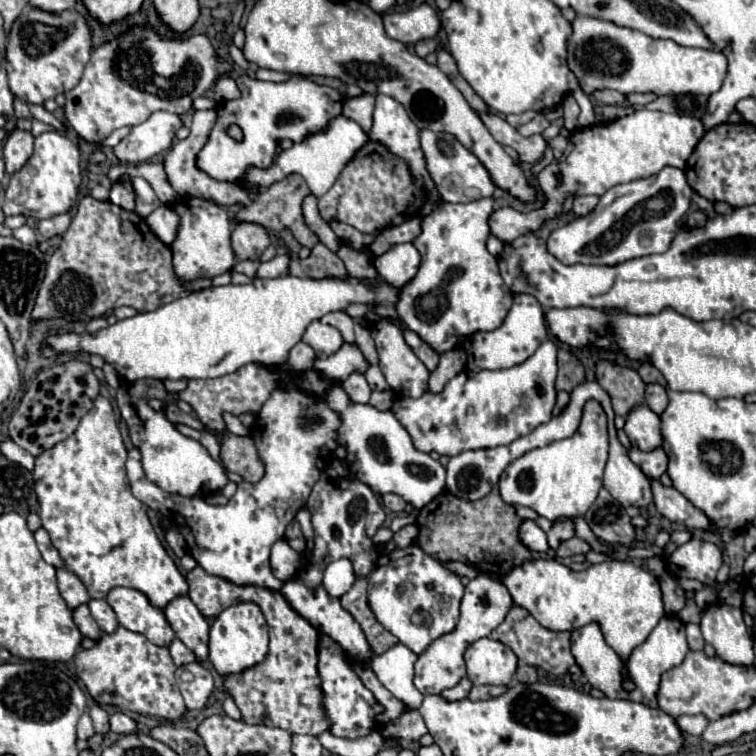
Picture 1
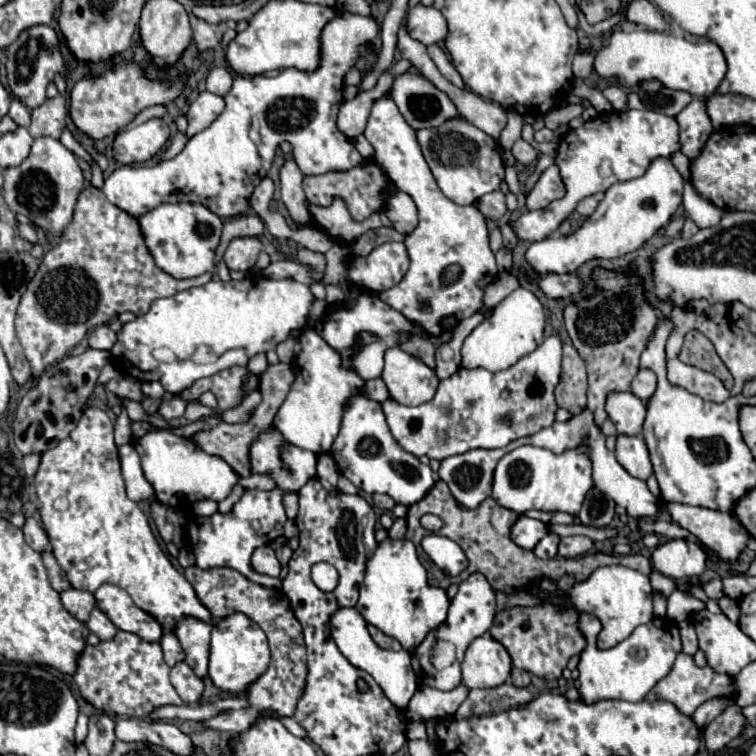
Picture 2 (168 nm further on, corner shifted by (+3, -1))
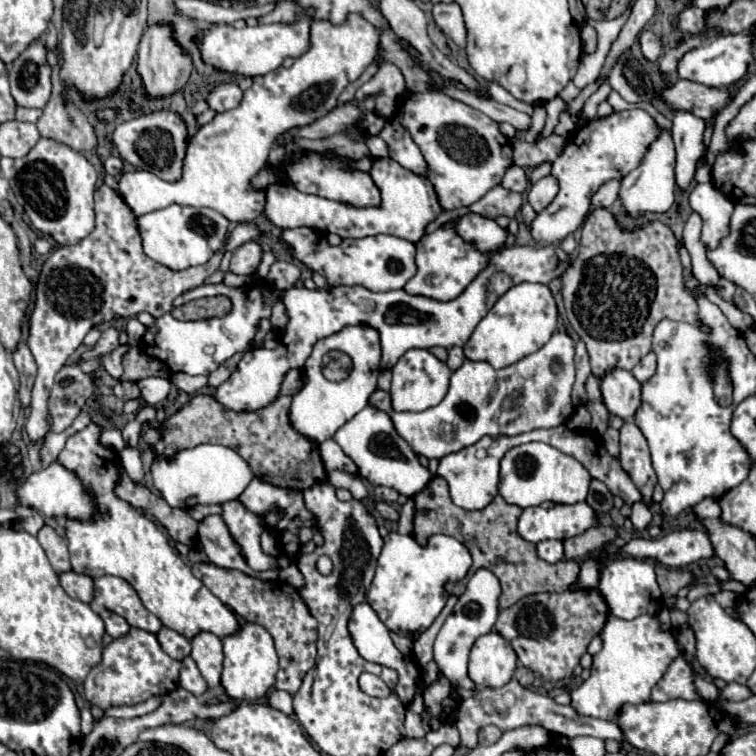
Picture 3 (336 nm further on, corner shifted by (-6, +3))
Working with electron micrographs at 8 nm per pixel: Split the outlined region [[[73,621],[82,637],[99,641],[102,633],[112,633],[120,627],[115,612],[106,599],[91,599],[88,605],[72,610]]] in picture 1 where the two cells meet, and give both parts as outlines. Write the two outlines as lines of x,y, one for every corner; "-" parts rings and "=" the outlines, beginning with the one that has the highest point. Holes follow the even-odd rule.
91,599
88,608
102,633
112,633
120,627
115,612
106,599
=
81,605
72,610
72,617
82,637
87,637
94,642
99,641
99,637
102,636
102,630
91,615
88,605

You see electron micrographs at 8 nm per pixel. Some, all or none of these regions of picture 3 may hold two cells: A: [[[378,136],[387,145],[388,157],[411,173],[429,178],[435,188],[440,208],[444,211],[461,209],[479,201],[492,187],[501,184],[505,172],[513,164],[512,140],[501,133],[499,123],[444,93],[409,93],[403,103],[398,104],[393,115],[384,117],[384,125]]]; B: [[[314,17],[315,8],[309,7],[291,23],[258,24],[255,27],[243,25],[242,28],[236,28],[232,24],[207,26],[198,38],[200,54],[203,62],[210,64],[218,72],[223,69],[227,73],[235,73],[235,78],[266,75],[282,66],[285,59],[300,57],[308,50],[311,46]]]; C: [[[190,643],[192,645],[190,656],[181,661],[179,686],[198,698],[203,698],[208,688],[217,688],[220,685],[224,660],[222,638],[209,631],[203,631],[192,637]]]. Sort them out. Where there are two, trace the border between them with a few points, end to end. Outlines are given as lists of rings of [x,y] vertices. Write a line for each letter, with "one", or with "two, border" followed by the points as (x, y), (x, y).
A: two, border (403, 103), (402, 124), (422, 154), (428, 177)
B: one
C: two, border (190, 655), (199, 671), (208, 687)

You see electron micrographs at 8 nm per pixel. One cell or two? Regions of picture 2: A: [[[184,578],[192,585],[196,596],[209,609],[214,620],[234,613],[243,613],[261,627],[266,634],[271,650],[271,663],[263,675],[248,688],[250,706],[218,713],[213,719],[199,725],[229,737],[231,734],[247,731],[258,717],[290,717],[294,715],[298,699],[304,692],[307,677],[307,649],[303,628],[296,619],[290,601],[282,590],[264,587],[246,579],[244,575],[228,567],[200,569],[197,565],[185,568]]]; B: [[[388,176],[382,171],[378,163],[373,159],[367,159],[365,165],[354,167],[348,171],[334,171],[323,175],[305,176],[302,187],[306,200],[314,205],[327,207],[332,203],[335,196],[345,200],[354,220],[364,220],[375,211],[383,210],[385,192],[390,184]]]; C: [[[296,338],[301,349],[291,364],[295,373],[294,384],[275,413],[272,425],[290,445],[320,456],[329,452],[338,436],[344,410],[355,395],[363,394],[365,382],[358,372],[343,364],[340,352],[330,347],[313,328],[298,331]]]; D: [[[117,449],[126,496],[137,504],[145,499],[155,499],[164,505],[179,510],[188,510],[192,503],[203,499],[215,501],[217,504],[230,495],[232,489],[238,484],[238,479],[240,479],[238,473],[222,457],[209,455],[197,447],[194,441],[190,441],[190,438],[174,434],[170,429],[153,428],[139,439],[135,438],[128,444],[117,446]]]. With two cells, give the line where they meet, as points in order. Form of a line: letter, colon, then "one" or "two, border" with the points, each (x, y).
A: one
B: one
C: one
D: two, border (133, 441), (133, 447), (140, 457), (143, 475), (153, 488), (154, 498)

